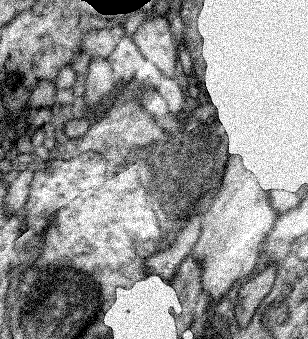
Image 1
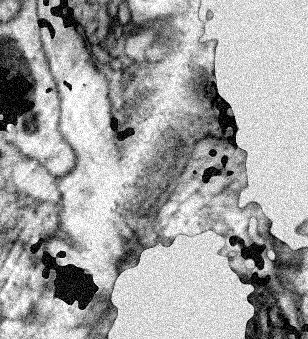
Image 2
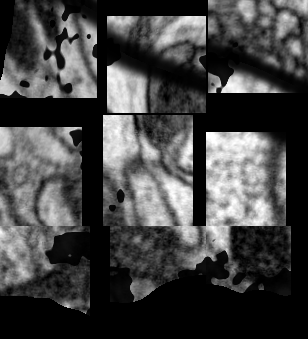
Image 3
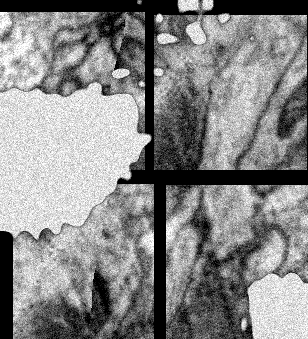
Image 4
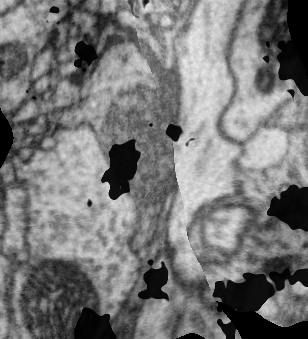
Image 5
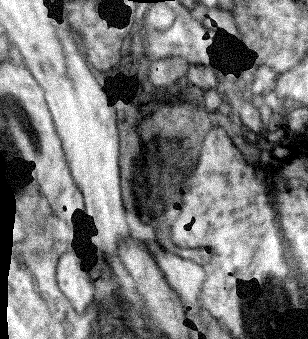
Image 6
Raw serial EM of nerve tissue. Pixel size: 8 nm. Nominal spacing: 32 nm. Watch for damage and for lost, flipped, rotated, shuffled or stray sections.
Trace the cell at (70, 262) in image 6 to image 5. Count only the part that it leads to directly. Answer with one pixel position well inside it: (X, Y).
(221, 229)

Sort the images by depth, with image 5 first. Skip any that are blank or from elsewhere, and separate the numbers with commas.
5, 2, 1, 4, 3, 6

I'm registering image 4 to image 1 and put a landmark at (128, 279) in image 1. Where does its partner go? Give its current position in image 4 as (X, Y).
(128, 267)

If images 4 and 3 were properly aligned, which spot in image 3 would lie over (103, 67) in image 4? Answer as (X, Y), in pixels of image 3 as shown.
(193, 21)

